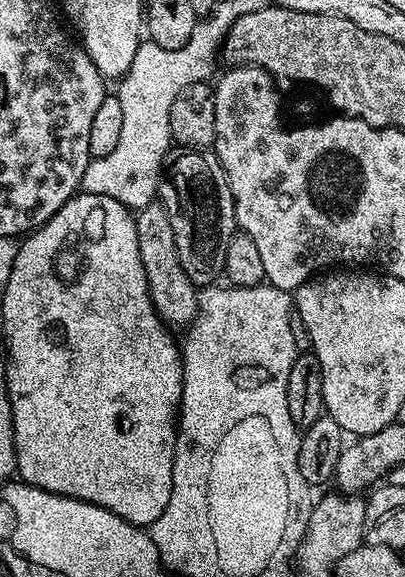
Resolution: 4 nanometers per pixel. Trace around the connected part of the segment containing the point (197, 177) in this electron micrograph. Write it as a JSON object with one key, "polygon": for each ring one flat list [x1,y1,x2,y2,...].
{"polygon":[[181,151,178,154,178,157,170,156,162,168,161,181,157,184,157,197,167,211,171,231,175,231,175,247,179,251,179,263,183,271,187,271,194,286,209,287,222,280,227,263,227,247,239,231,235,203,231,187,227,183,227,175,219,163,216,152]]}

